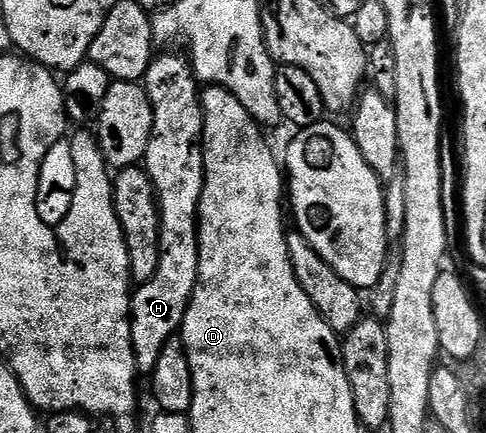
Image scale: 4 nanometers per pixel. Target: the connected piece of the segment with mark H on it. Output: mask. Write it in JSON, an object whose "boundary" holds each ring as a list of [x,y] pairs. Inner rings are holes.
{"boundary":[[[164,51],[161,55],[153,56],[148,70],[144,72],[142,84],[148,93],[148,98],[154,111],[154,127],[150,135],[150,143],[146,147],[146,155],[142,168],[152,181],[152,188],[156,191],[156,204],[160,210],[160,262],[158,271],[143,282],[132,294],[132,346],[136,356],[136,368],[141,374],[151,374],[158,363],[158,355],[162,355],[162,347],[171,337],[177,336],[192,292],[197,285],[198,263],[200,262],[200,227],[198,214],[200,211],[200,196],[204,186],[204,107],[202,93],[198,88],[195,73],[192,71],[189,58],[176,53]]]}

